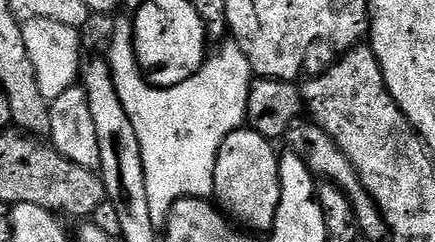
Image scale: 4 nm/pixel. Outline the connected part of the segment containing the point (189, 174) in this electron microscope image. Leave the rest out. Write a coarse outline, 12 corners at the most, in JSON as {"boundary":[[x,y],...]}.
{"boundary":[[132,17],[105,59],[141,142],[149,218],[214,193],[253,73],[227,38],[197,74],[155,88]]}

